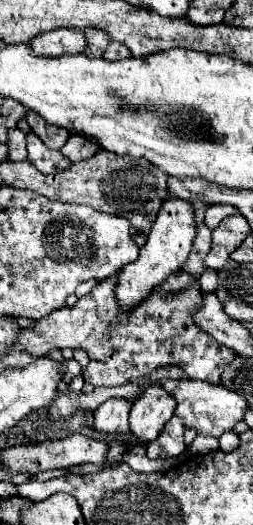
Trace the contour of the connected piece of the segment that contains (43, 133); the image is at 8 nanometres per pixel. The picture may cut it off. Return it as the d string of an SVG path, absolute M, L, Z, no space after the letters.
M28 111L26 115L26 121L30 123L32 131L38 133L38 137L50 147L50 149L62 149L62 145L68 141L70 137L70 131L68 129L62 129L58 125L50 125L44 117L38 117L38 113L34 111Z

